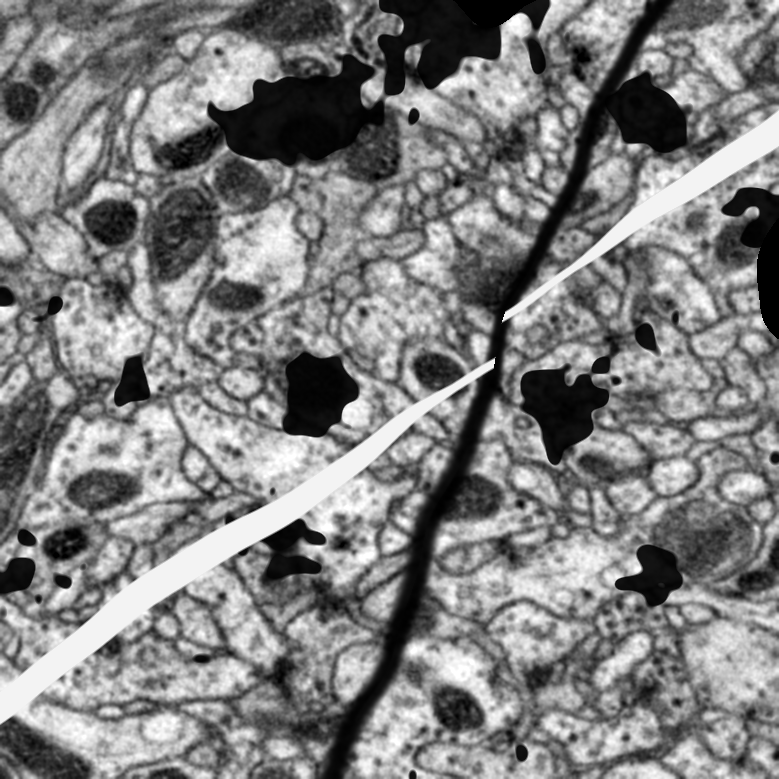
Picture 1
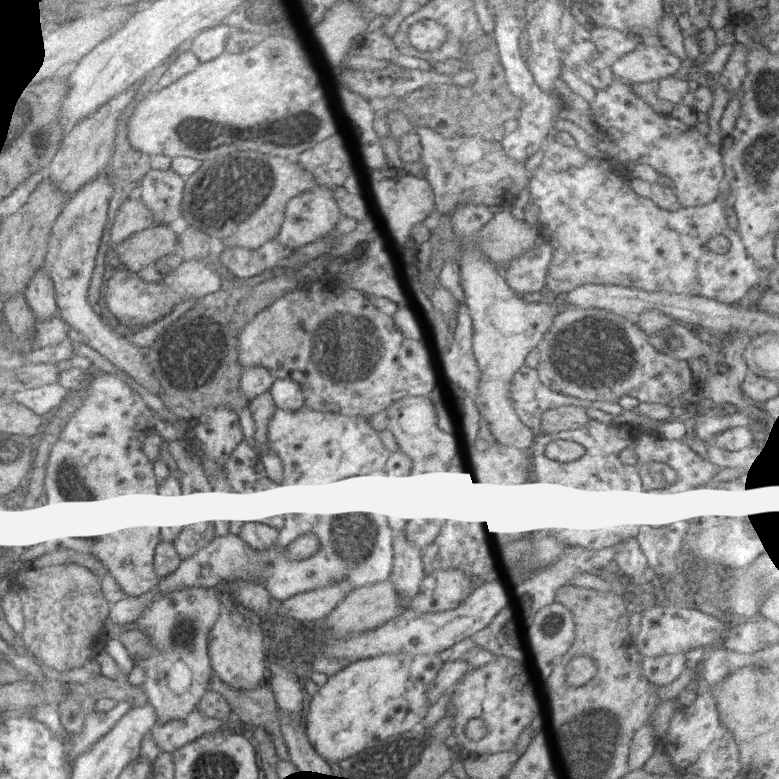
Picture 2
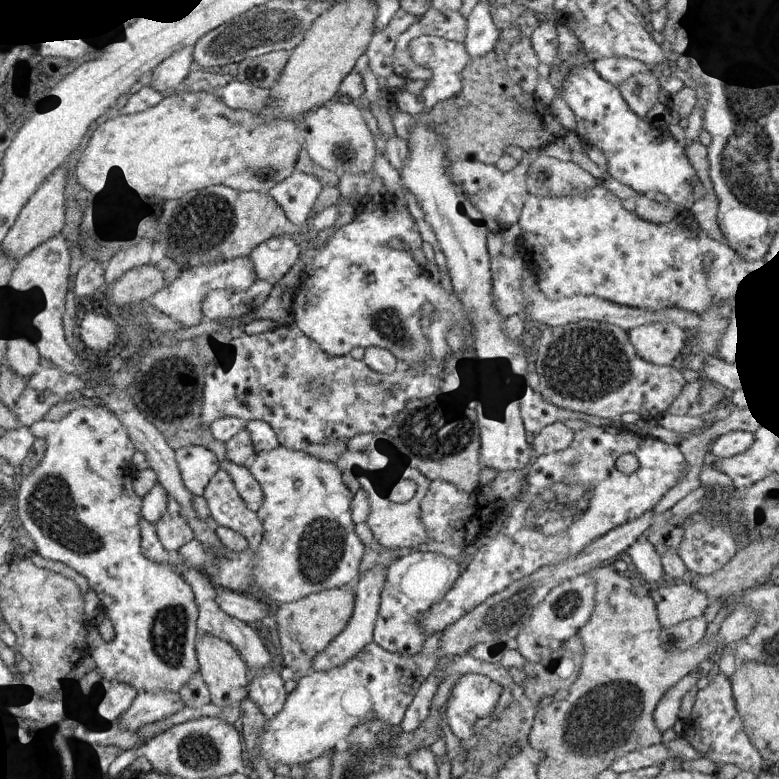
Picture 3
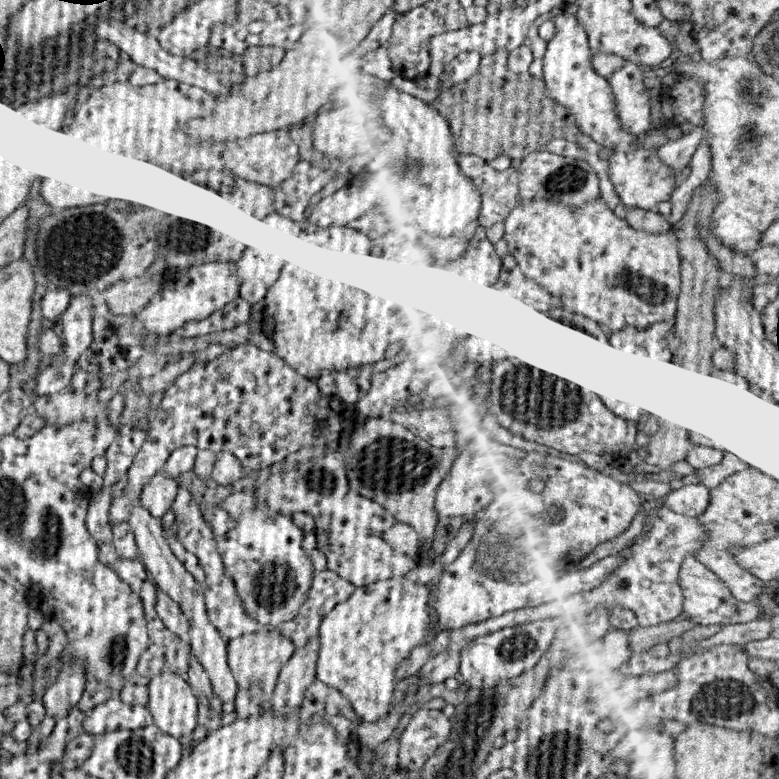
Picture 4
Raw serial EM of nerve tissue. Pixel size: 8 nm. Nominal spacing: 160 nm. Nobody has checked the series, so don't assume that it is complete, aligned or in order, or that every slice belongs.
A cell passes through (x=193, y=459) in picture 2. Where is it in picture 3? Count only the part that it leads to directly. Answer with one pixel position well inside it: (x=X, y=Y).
(x=174, y=533)

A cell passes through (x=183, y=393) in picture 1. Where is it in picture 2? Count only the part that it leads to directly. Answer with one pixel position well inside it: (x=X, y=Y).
(x=335, y=463)

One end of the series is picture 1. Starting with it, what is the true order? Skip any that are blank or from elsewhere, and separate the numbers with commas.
1, 2, 3, 4

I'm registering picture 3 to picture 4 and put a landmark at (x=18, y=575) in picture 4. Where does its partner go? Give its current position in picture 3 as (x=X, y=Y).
(x=65, y=561)

